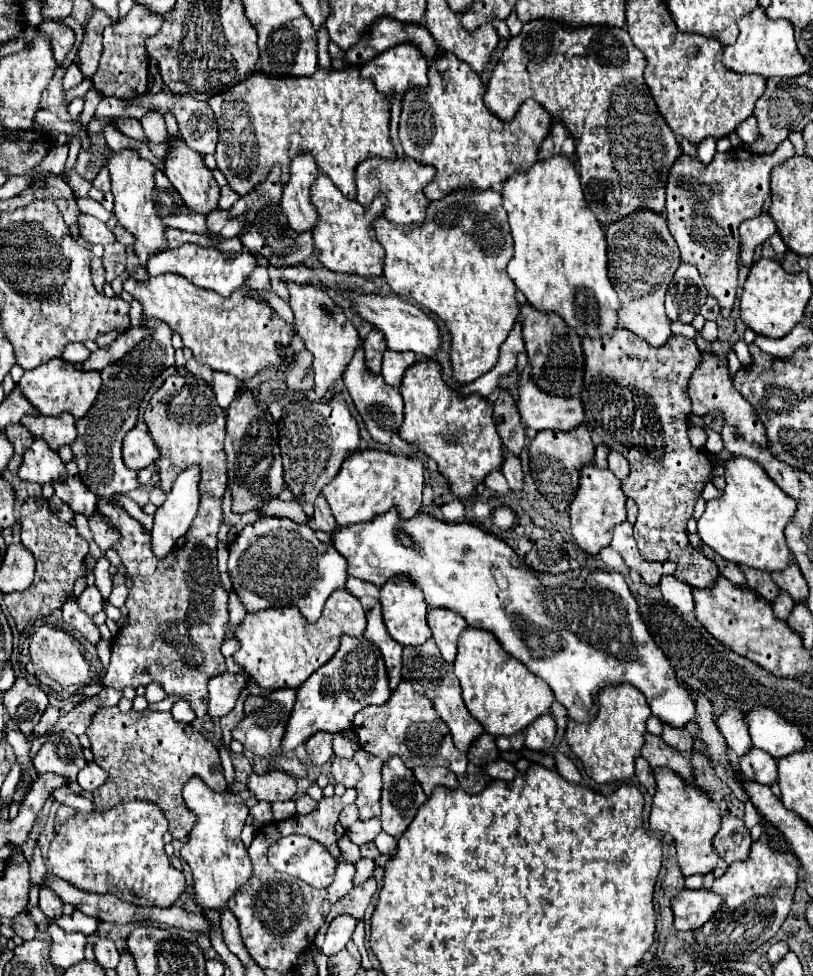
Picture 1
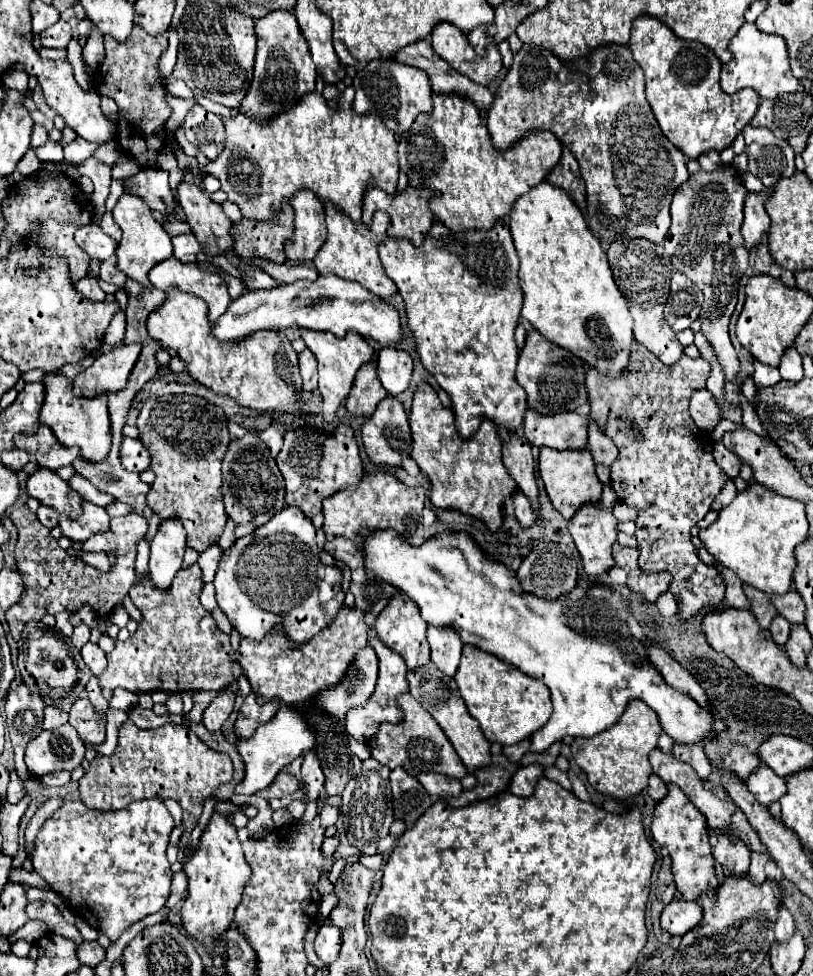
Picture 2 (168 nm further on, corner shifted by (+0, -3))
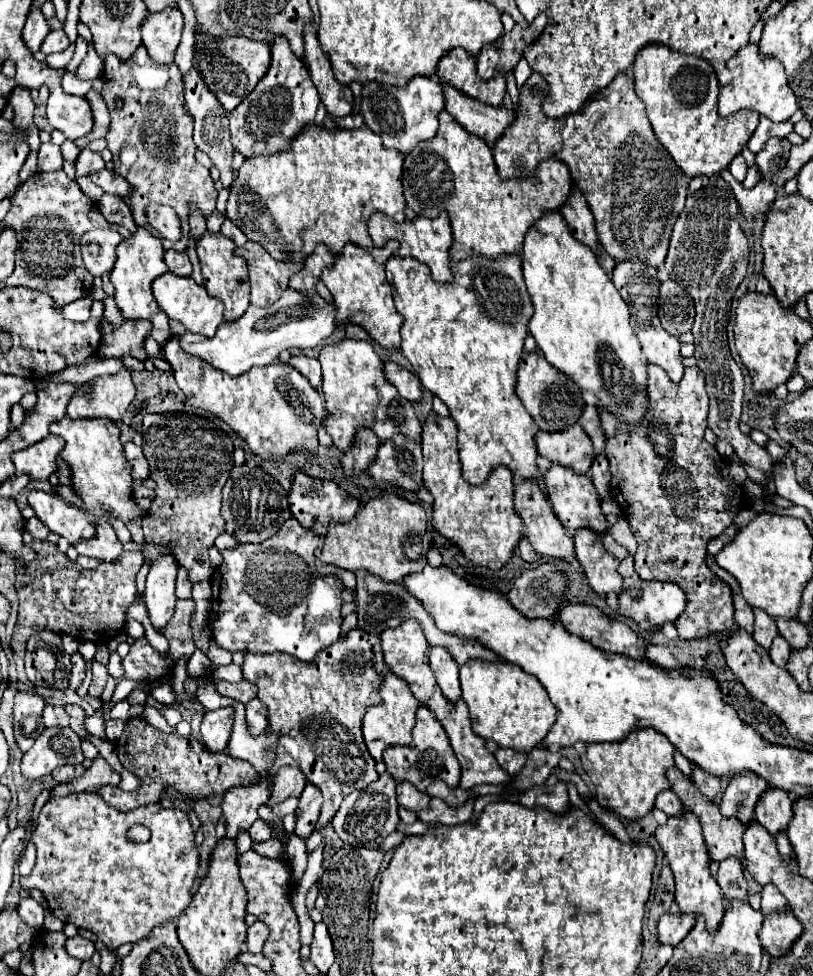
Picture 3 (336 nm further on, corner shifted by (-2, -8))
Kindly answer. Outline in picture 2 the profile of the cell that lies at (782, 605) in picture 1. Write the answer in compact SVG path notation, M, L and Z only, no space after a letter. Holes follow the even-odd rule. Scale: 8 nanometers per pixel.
M776 615L776 619L774 619L772 625L770 625L770 633L772 633L772 639L774 639L780 647L784 647L786 641L788 641L788 635L790 635L790 625L788 625L788 621L786 621L782 615Z

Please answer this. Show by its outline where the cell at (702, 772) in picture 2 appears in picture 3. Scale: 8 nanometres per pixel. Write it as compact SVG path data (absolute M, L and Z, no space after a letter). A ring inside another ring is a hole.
M692 764L692 780L700 788L700 792L704 792L704 796L708 796L710 800L714 800L718 796L720 780L716 776L704 772L698 764Z

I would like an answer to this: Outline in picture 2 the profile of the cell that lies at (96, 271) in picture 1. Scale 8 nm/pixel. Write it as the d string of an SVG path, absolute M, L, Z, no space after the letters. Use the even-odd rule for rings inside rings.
M84 277L80 281L76 281L76 291L80 291L80 295L84 295L84 299L88 301L104 301L106 299L106 293L98 287L96 279L94 277Z

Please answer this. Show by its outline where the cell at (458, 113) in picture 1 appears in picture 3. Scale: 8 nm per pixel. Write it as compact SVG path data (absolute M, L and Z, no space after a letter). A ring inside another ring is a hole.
M442 110L440 112L440 128L438 128L436 136L432 140L418 144L416 148L412 148L412 152L408 152L404 156L402 184L404 184L406 204L416 214L422 214L428 218L436 218L440 212L448 214L450 226L452 226L452 238L454 238L450 258L462 260L466 256L498 258L502 254L520 252L524 234L528 232L532 222L538 220L546 210L560 208L560 204L568 198L572 178L570 178L568 166L562 160L546 158L538 164L538 170L530 178L502 180L496 170L490 146L476 134L466 132L466 128L462 128L462 124L458 124L454 120L454 116L450 116L446 110Z

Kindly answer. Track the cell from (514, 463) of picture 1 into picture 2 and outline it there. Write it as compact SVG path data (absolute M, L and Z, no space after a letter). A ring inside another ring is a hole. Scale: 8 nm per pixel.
M518 491L514 497L514 517L516 521L520 523L522 529L530 529L534 525L534 513L532 513L532 507L530 507L530 501Z

